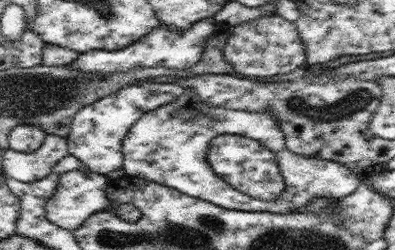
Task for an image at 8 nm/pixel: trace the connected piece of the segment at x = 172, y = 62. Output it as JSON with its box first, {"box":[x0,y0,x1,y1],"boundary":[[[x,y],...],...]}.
{"box":[70,17,216,75],"boundary":[[[208,17],[194,22],[185,30],[169,30],[167,26],[161,24],[156,26],[152,32],[141,39],[136,40],[124,49],[117,51],[100,50],[78,53],[74,62],[70,62],[70,67],[80,67],[88,72],[100,73],[100,75],[110,75],[114,71],[128,71],[128,69],[138,69],[138,67],[166,66],[166,68],[190,68],[198,64],[204,46],[208,39],[215,33],[216,22],[214,17]]]}

